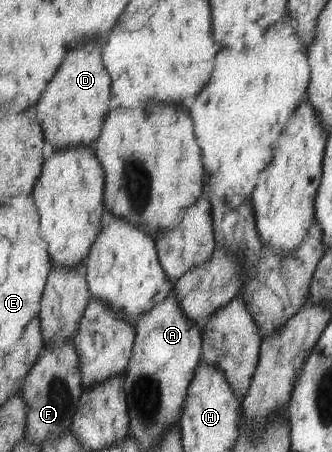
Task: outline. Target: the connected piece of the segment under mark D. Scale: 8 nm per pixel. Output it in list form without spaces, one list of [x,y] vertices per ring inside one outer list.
[[[90,39],[68,55],[68,61],[64,61],[64,67],[60,67],[56,74],[56,81],[52,81],[48,93],[44,93],[44,101],[36,105],[36,119],[44,125],[46,139],[52,139],[54,147],[92,146],[104,131],[102,123],[108,113],[110,95],[112,79],[102,63],[102,49],[98,41]]]

